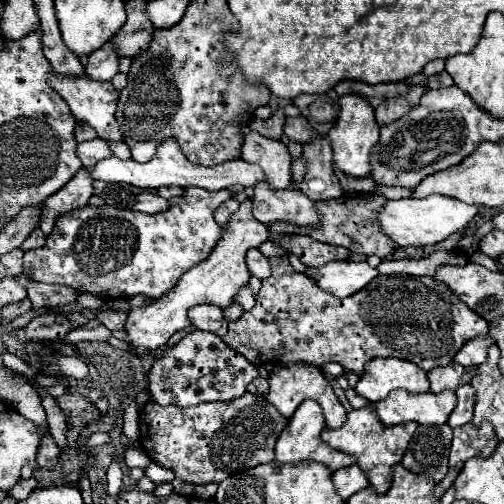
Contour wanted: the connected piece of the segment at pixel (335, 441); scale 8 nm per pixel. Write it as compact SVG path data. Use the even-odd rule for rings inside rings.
M371 406L353 410L347 414L347 420L341 428L337 430L323 430L321 438L325 444L329 444L331 448L345 452L349 456L357 458L357 466L367 474L369 484L375 488L377 494L385 494L391 486L391 478L393 472L391 468L401 462L403 458L403 450L407 448L407 442L411 440L413 432L417 430L415 422L407 422L403 426L379 426L379 418L375 418L375 412L371 410Z

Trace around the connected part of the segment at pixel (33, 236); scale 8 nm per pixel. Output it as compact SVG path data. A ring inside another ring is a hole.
M35 228L19 248L21 250L33 250L33 248L41 248L43 244L45 244L45 236L43 236L43 232L39 228Z

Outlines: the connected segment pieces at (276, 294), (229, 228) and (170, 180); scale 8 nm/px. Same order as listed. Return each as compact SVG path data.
M273 256L269 258L269 264L271 264L271 276L267 280L263 280L263 286L259 290L259 294L255 296L255 306L249 310L249 312L243 312L243 316L229 324L229 332L225 336L225 342L237 350L239 354L243 354L251 364L271 364L273 360L277 362L301 362L301 364L315 364L315 366L323 366L325 362L339 362L343 368L355 372L355 374L363 374L363 368L365 368L365 362L373 360L373 358L401 358L401 360L407 360L407 362L413 362L417 364L419 368L423 368L425 372L433 370L433 368L439 368L439 366L449 366L455 358L455 354L465 346L465 342L477 338L477 336L485 336L487 334L487 328L489 324L479 318L467 304L463 304L457 294L447 288L447 284L439 282L437 278L433 276L407 276L407 274L379 274L373 282L369 282L363 290L359 290L359 294L353 294L353 296L347 296L347 298L337 298L325 290L321 290L315 282L311 282L311 278L307 274L301 274L301 272L295 272L287 260L287 256Z
M245 200L239 204L239 210L231 214L227 226L223 226L223 236L217 242L215 250L211 252L211 256L199 262L197 266L193 266L191 270L187 270L179 282L175 284L175 288L171 288L165 296L151 300L145 306L133 308L129 312L125 330L127 330L127 342L131 342L137 348L137 354L143 354L145 350L157 350L161 346L167 344L167 340L183 330L183 328L191 328L191 318L187 316L187 310L197 306L197 304L213 304L219 308L227 308L231 306L233 298L239 294L239 290L243 286L247 286L249 282L249 270L245 266L245 252L253 246L259 246L261 242L267 240L267 226L263 226L261 222L257 222L251 214L251 200Z
M167 140L163 146L159 146L155 158L151 158L145 164L135 164L133 160L119 160L117 156L109 156L107 160L101 160L95 164L95 168L87 168L89 174L93 174L95 180L103 182L121 182L121 184L133 184L133 186L143 186L143 188L161 188L161 186L199 186L205 190L221 190L229 188L235 184L241 186L255 186L257 182L263 180L263 170L259 166L251 166L245 160L227 160L217 166L197 166L191 164L183 152L179 150L177 142Z

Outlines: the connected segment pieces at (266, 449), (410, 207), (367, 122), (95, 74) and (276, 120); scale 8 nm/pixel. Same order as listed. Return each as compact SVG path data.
M245 392L241 398L229 400L229 402L211 402L211 404L197 404L191 408L181 406L159 406L153 402L151 394L147 394L147 402L141 406L139 412L139 444L149 454L153 462L157 462L163 468L169 468L175 472L175 478L189 482L189 484L209 484L209 482L221 482L229 478L231 474L237 474L241 470L253 468L257 464L269 464L273 462L275 454L275 442L281 434L281 430L287 424L287 418L283 418L271 402L267 402L265 396L255 396Z
M431 194L427 198L401 198L387 202L387 206L379 212L379 224L383 226L383 232L399 246L427 246L463 230L479 210L481 206L477 204L467 204L441 194Z
M357 94L343 96L339 100L339 106L341 114L333 128L327 132L327 138L333 148L333 166L351 178L365 178L371 174L371 150L379 140L379 126L375 122L373 108Z
M107 42L105 46L101 46L99 50L89 54L87 76L93 78L93 80L101 80L101 82L111 80L119 72L117 60L119 60L119 56L113 52L111 42Z
M277 110L269 120L254 117L248 126L251 130L257 130L259 134L263 134L267 138L279 140L283 136L283 124L285 124L285 114L283 114L283 110Z

